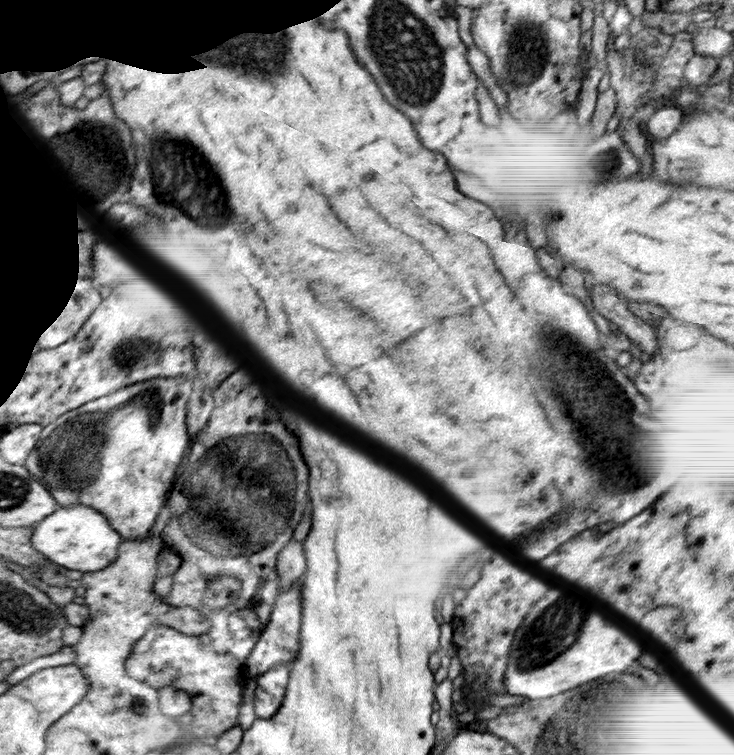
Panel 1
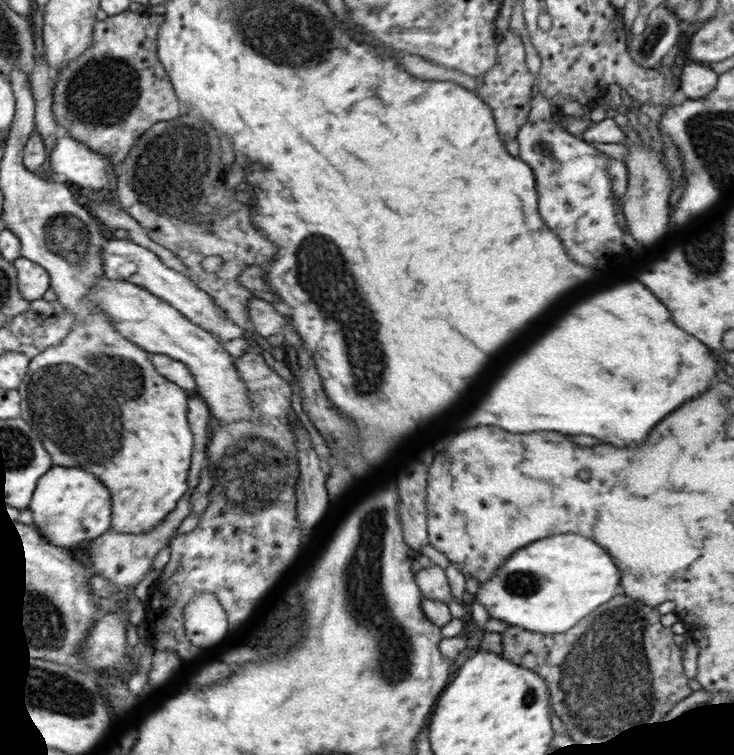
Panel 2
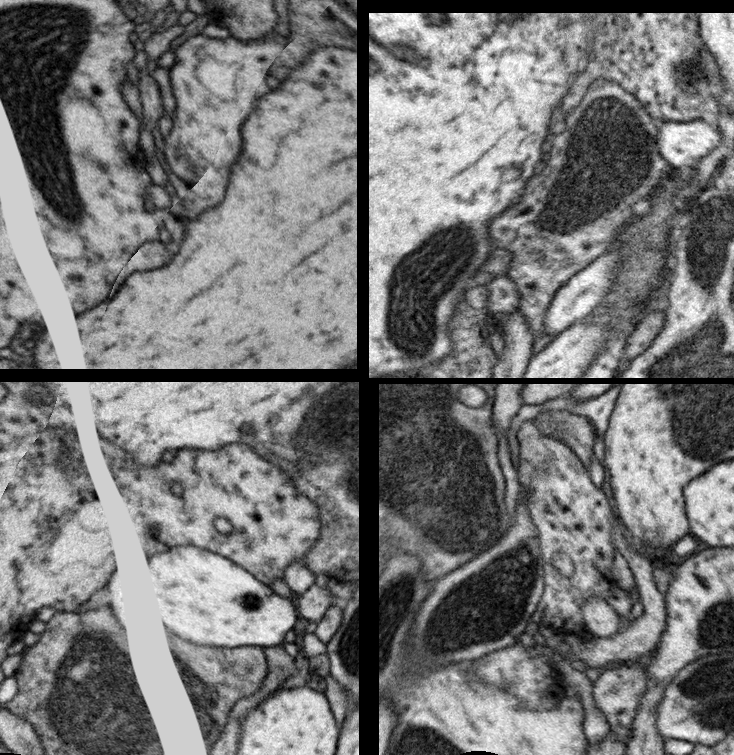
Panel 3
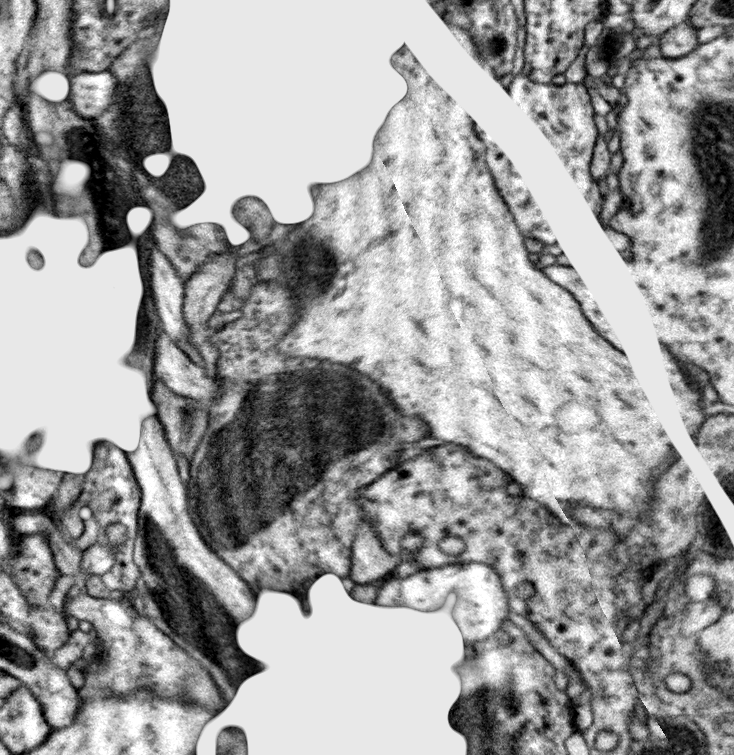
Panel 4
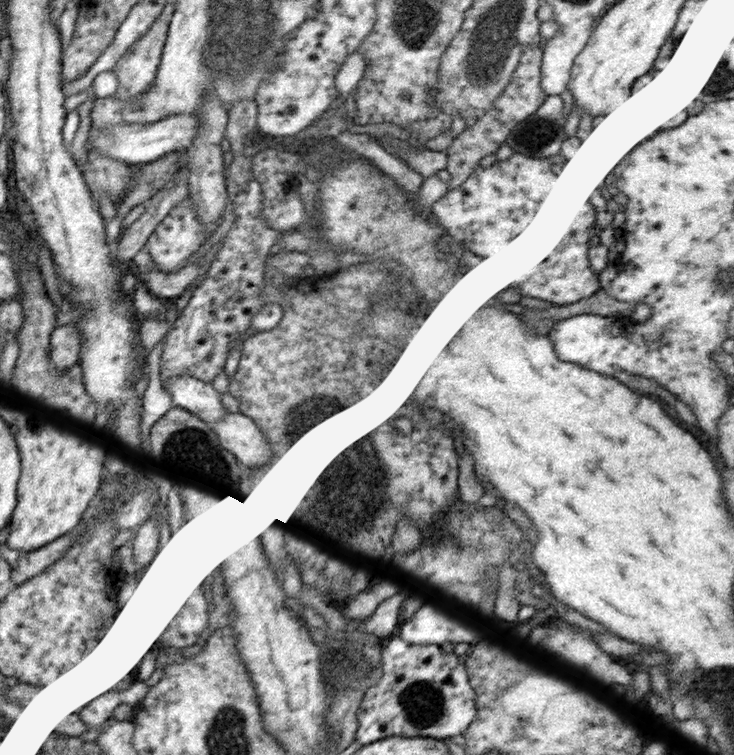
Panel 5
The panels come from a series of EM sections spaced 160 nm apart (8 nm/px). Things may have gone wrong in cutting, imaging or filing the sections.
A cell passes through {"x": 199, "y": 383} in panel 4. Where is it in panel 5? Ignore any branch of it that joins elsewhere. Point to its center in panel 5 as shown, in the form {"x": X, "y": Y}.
{"x": 245, "y": 440}

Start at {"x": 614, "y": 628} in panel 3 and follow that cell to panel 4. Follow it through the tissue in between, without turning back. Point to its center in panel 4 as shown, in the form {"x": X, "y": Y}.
{"x": 96, "y": 560}

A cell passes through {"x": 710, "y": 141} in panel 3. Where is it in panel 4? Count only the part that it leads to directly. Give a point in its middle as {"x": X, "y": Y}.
{"x": 90, "y": 92}

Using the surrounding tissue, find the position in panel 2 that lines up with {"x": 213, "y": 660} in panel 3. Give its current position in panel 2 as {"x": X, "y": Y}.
{"x": 555, "y": 641}

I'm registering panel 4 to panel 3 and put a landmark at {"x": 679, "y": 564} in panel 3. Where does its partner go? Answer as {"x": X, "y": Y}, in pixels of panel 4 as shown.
{"x": 0, "y": 507}

